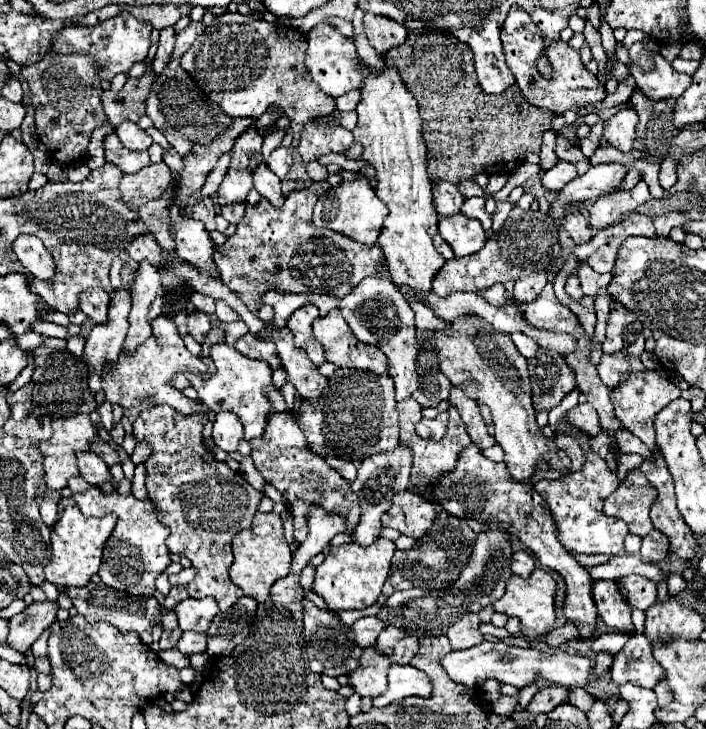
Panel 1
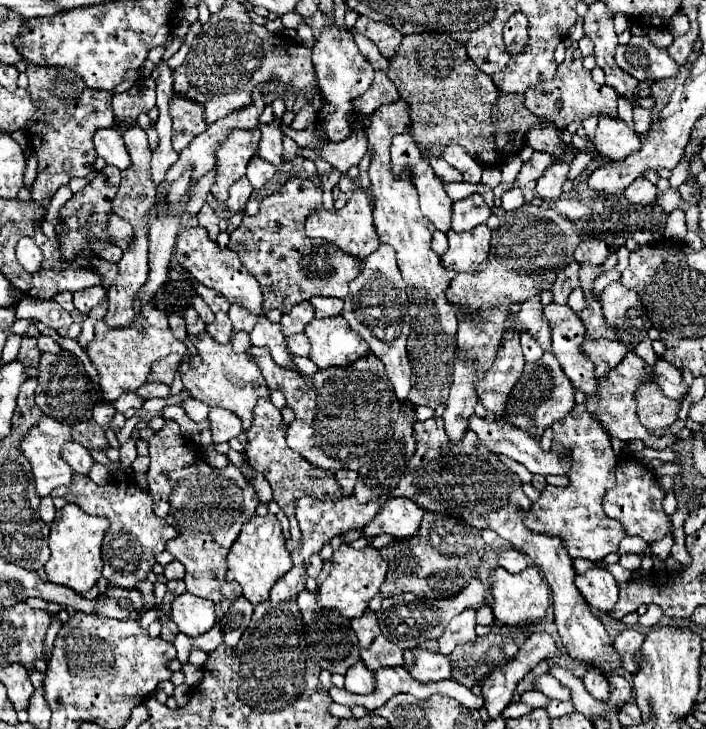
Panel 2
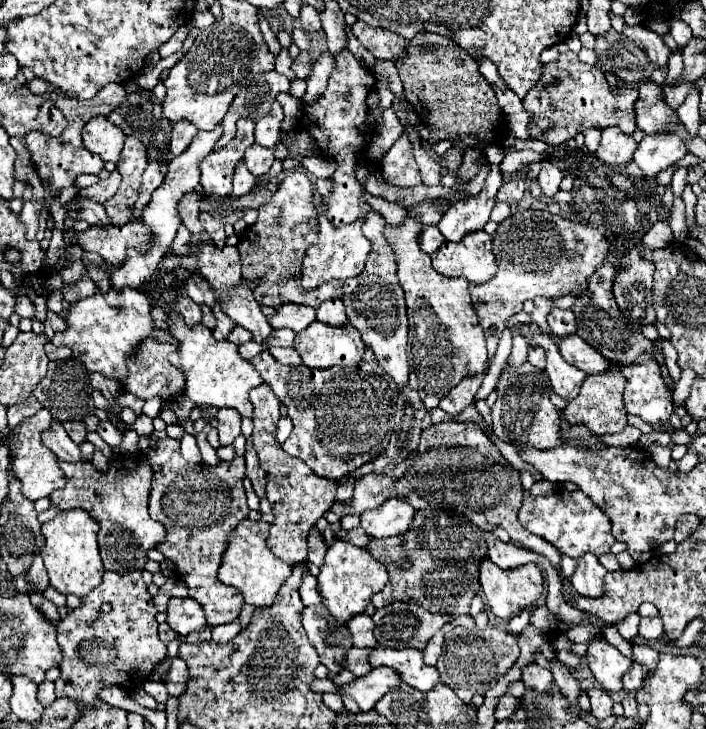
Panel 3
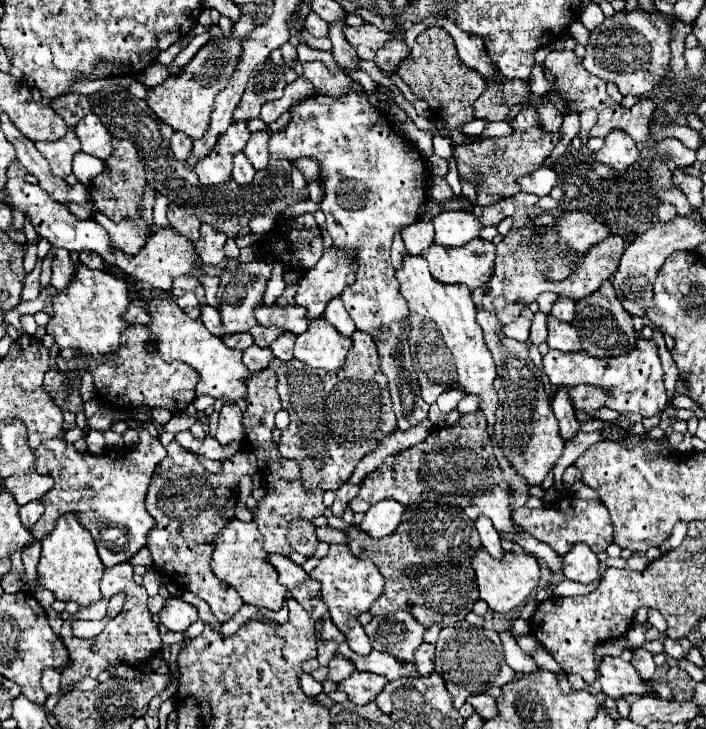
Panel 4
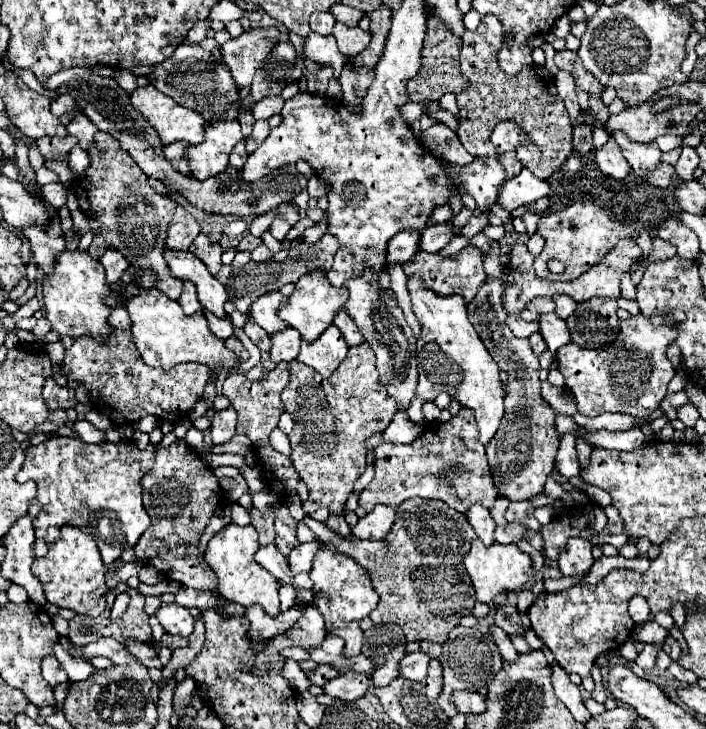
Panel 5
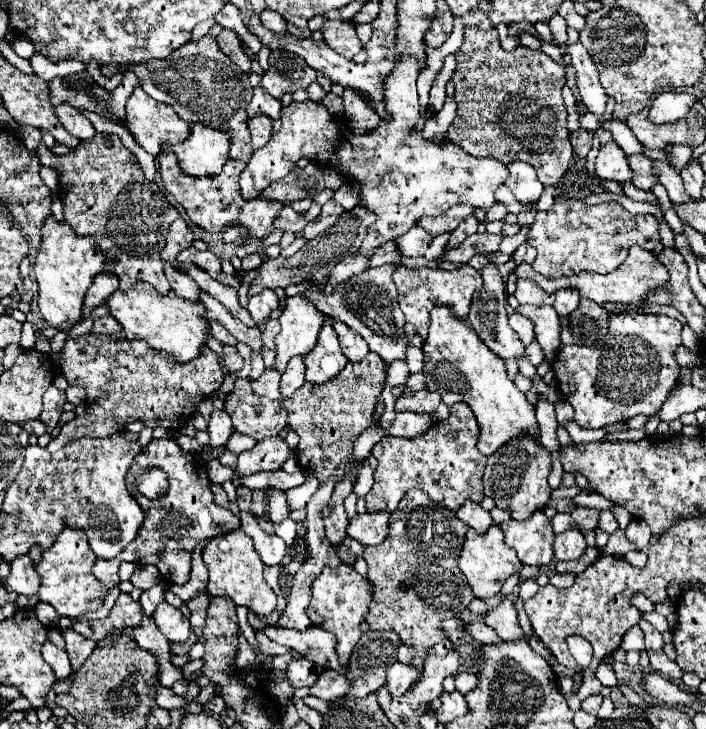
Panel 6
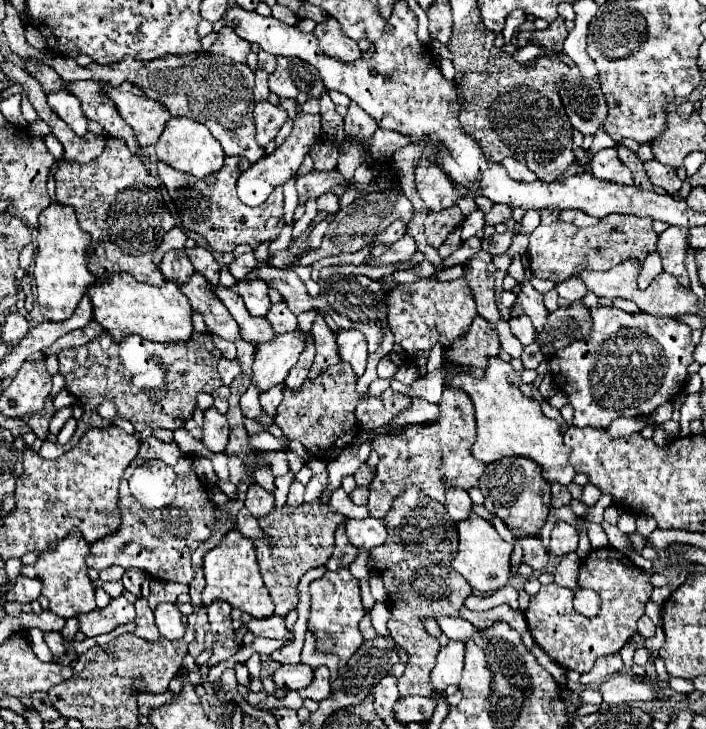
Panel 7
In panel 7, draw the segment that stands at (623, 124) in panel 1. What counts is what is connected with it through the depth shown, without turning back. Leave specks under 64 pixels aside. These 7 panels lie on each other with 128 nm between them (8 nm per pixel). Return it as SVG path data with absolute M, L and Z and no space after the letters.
M604 148L604 150L596 152L590 166L592 166L592 174L600 180L618 182L618 184L632 184L632 174L624 166L624 162L618 158L616 148Z

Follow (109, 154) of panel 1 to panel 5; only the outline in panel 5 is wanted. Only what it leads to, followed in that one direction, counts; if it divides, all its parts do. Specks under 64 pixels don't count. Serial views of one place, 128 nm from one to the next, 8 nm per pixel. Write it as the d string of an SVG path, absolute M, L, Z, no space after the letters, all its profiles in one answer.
M78 112L72 118L72 122L66 126L66 130L68 130L68 134L72 134L72 136L78 138L78 144L84 150L88 150L94 144L94 136L98 132L98 128L92 124L92 120L88 120L82 112Z

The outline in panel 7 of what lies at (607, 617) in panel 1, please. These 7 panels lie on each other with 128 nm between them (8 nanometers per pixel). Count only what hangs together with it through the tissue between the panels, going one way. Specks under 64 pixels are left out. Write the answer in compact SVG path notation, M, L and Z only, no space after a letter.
M558 522L552 530L552 540L550 540L550 554L554 556L566 556L570 552L576 552L578 548L578 532L574 526Z

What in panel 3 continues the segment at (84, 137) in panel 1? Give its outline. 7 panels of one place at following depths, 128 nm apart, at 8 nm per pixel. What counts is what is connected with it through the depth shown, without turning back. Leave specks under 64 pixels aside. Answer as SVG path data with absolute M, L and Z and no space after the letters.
M34 78L32 82L28 82L28 88L34 92L34 94L42 94L42 96L50 96L50 100L56 104L56 108L64 114L68 126L64 128L64 132L60 136L48 136L44 132L38 132L38 130L32 130L26 134L26 146L32 154L32 162L36 166L36 172L38 172L38 178L42 182L42 188L46 190L46 200L38 200L38 198L32 198L32 200L26 200L24 202L24 208L20 212L20 220L24 220L26 224L26 238L28 240L34 240L36 238L36 232L38 232L38 220L40 220L40 210L50 210L50 204L52 204L52 192L58 192L60 188L64 186L72 186L76 184L76 178L80 174L98 174L102 168L104 168L104 162L98 154L90 152L84 148L84 142L82 142L82 130L84 126L96 118L96 116L106 116L110 114L114 108L118 108L124 100L126 100L126 90L124 86L120 84L108 84L106 88L102 88L92 100L88 102L80 102L76 98L68 98L60 88L52 86L50 82L46 80L40 80L40 78Z

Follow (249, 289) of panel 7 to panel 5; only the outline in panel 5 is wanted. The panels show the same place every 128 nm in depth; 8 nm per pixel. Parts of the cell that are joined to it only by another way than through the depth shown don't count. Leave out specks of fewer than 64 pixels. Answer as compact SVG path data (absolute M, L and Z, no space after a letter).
M268 292L264 296L260 296L260 300L256 300L250 308L250 318L262 326L268 334L280 332L284 328L288 328L288 324L284 320L280 320L278 316L278 308L286 302L286 296L282 296L280 292Z

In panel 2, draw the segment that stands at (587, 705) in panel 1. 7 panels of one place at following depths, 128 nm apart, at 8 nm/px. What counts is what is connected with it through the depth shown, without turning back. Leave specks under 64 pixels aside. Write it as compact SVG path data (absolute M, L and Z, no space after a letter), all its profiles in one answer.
M542 674L542 676L538 676L538 678L526 676L526 678L520 680L520 684L516 686L516 692L522 694L522 692L532 690L532 688L544 692L548 698L556 698L556 700L562 700L562 702L572 700L570 690L568 690L564 684L560 684L560 682L558 682L554 676L550 676L550 674Z

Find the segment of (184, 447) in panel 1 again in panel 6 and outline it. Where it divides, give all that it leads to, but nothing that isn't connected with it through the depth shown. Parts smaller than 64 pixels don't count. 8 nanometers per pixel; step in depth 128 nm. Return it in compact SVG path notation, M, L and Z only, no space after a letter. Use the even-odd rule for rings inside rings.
M170 438L152 440L152 442L142 450L142 454L138 456L136 468L134 468L134 472L132 472L130 476L128 476L128 482L130 482L130 484L128 484L128 490L132 490L132 492L136 494L138 504L146 510L146 518L144 518L142 530L140 530L138 536L132 540L132 544L128 544L128 548L124 548L124 552L120 552L114 560L98 560L98 562L94 564L94 574L98 576L98 580L104 582L106 588L112 588L112 586L118 584L118 566L120 566L120 562L126 560L126 562L134 562L134 564L140 564L140 566L152 564L152 566L156 566L156 568L160 570L160 574L162 574L168 582L172 582L172 584L186 584L188 578L190 578L190 556L192 556L192 552L194 552L194 546L196 546L198 542L206 540L206 538L216 536L218 532L214 532L214 530L216 530L218 526L219 535L238 529L240 527L240 519L232 514L230 510L220 508L220 506L214 504L214 500L212 500L212 490L210 490L210 480L208 480L206 468L204 468L204 464L202 464L202 460L198 458L198 454L184 452L184 450L182 450L174 440L170 440ZM142 462L152 462L154 466L160 466L160 468L166 472L166 476L168 476L170 488L168 488L166 494L160 496L158 500L150 500L150 498L146 498L146 496L142 496L142 494L136 490L136 486L134 486L134 474L140 474L146 466L150 466L150 464L140 466ZM170 512L176 512L176 514L178 514L182 520L186 520L186 522L166 522L166 518L170 516Z

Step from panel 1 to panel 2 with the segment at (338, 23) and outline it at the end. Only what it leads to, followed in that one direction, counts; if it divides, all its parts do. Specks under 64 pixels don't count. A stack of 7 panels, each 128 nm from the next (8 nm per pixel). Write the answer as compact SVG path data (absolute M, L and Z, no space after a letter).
M354 32L354 42L358 44L362 56L364 56L370 64L374 64L374 68L386 72L386 68L388 68L388 58L384 58L384 56L378 52L378 48L376 48L376 46L374 46L374 44L364 36L364 34Z

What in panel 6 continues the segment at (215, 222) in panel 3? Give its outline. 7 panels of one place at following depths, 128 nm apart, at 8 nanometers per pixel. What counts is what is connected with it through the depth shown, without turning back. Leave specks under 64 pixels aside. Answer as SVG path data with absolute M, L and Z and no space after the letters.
M190 246L190 248L186 248L176 260L178 260L178 262L198 264L198 266L204 268L212 278L218 278L218 274L220 274L220 258L218 258L216 254L212 254L210 250L200 252L200 250L196 250L194 246Z

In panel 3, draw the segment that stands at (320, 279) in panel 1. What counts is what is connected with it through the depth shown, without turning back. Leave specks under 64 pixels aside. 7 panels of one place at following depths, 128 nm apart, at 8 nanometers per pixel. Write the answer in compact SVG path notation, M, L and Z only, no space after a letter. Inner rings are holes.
M290 170L286 178L280 182L272 200L258 208L258 222L240 238L236 244L242 264L244 280L254 282L254 296L264 306L280 308L282 304L294 302L318 308L324 300L342 298L344 280L330 280L320 284L314 290L302 288L302 260L306 256L308 246L316 242L318 220L312 204L314 184L302 170ZM236 326L236 328L228 334L228 340L234 342L234 344L244 344L244 342L248 342L250 338L252 338L252 334L250 334L246 328L242 328L242 326Z

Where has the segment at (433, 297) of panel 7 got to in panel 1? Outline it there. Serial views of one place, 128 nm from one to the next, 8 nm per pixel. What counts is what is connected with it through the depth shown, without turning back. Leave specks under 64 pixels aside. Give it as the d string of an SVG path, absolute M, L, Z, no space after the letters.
M462 212L452 216L440 216L438 228L440 228L440 236L452 246L458 258L478 252L486 242L482 224L478 220L462 216Z

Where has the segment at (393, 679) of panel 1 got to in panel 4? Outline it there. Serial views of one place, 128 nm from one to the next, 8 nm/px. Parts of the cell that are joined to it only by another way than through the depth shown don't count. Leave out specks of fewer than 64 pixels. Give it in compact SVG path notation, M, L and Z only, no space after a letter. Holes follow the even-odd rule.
M354 672L350 678L338 684L340 690L344 690L352 702L364 706L372 702L386 686L386 678L380 674L370 674L370 672ZM310 674L300 676L300 686L302 686L304 694L308 694L308 696L318 696L318 694L322 692L322 684L320 684L320 682L316 682Z

